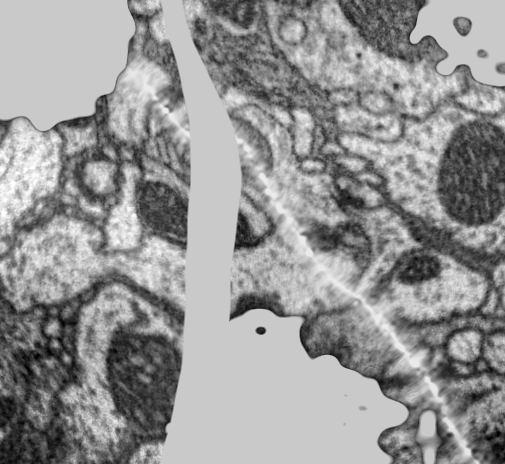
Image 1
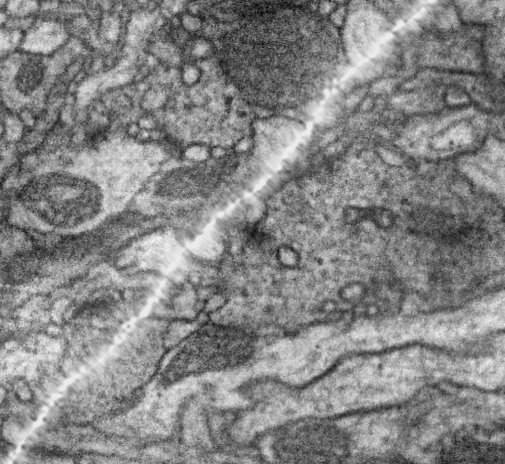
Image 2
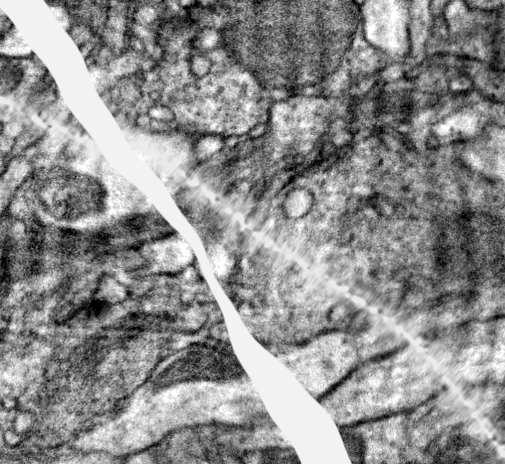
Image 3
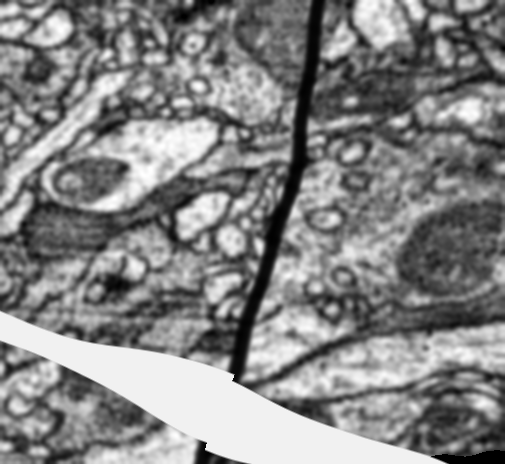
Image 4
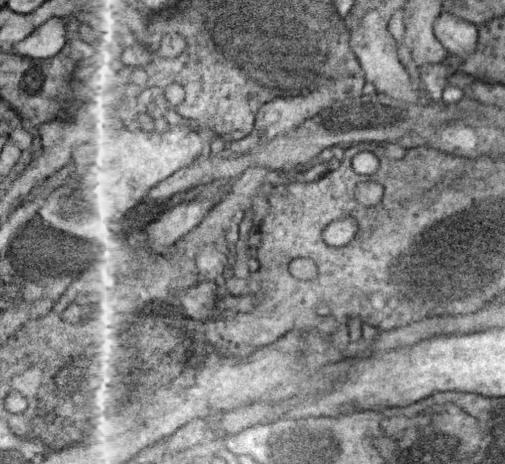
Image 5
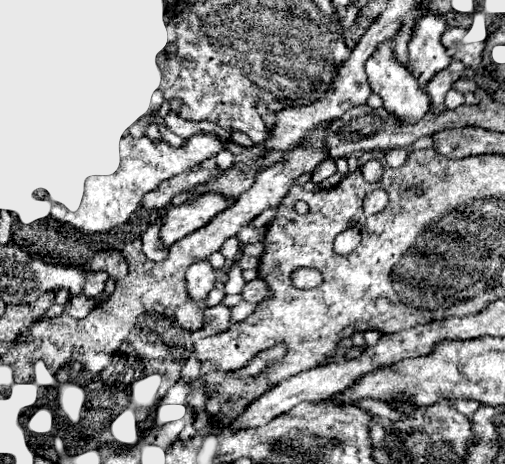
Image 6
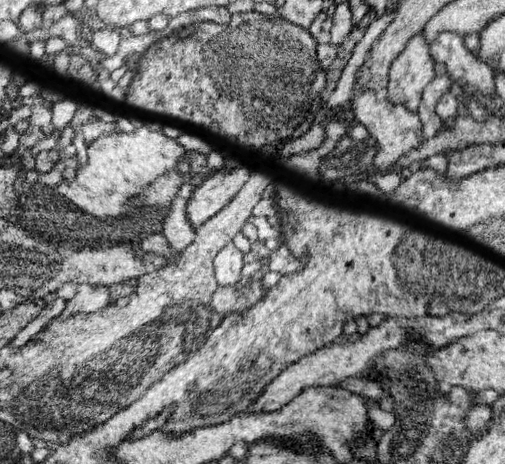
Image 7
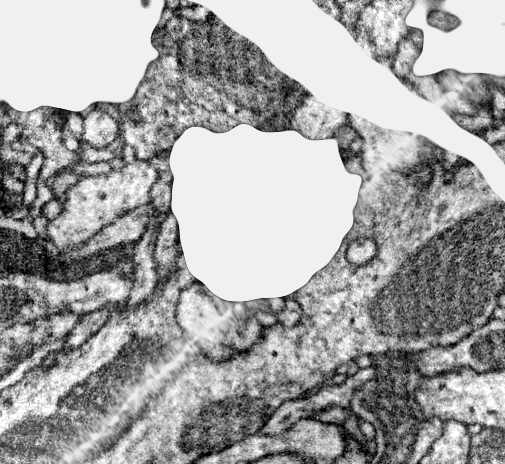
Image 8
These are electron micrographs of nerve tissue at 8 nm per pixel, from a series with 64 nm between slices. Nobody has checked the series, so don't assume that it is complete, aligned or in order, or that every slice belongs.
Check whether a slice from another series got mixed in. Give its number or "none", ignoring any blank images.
1

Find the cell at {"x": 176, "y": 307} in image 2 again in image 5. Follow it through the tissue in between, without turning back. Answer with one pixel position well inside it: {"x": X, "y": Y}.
{"x": 198, "y": 302}

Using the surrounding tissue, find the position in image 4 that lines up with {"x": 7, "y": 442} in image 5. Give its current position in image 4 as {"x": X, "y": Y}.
{"x": 9, "y": 445}

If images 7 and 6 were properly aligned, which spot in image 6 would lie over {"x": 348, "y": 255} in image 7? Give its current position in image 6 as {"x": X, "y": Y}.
{"x": 343, "y": 289}

